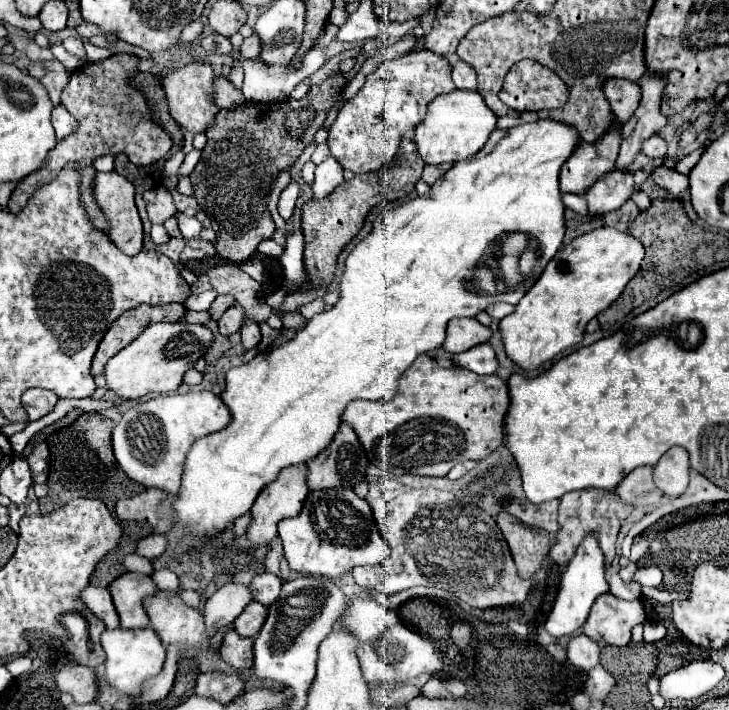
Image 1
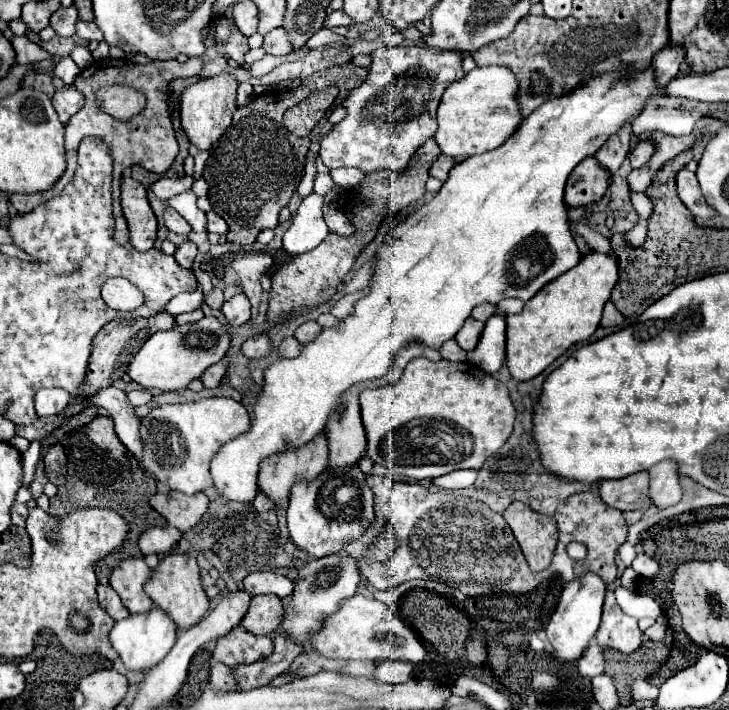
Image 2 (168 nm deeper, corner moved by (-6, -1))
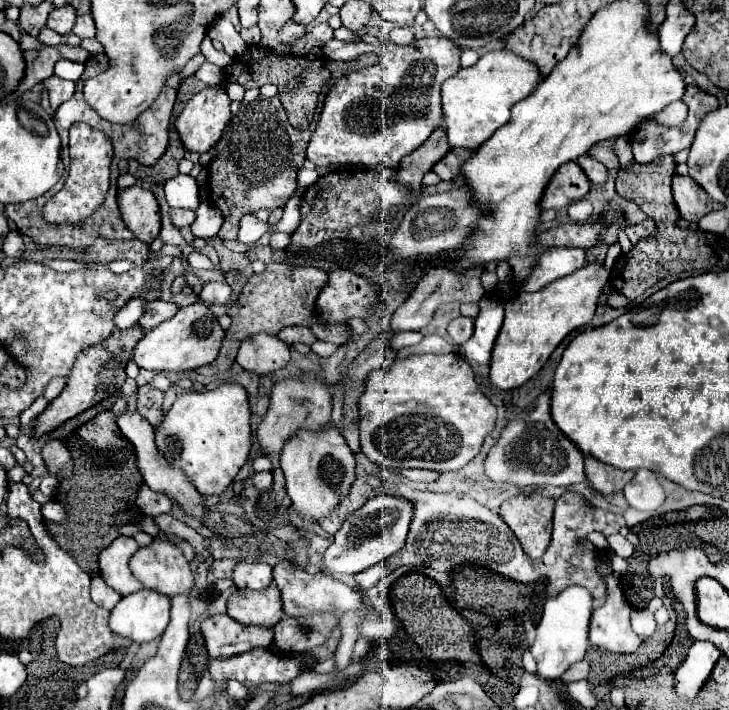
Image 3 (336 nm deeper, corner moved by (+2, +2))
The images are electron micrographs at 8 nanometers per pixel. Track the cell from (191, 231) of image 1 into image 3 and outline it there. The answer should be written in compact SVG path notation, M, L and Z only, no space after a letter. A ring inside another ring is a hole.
M178 174L174 178L170 178L164 184L164 192L166 192L166 202L172 208L184 208L184 210L196 210L200 206L198 200L198 186L196 180L192 176L184 176Z

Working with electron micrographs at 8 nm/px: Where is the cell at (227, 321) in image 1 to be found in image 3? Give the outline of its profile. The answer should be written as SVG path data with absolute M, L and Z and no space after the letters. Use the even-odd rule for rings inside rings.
M208 282L208 284L202 288L200 300L202 300L204 304L228 304L230 296L232 296L232 288L230 288L230 284Z

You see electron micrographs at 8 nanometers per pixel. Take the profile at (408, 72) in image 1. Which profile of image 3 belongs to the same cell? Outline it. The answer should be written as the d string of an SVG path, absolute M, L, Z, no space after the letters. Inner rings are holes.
M422 36L412 44L398 46L392 42L382 42L382 52L378 54L378 62L370 68L356 70L344 78L340 78L328 92L322 108L320 122L316 132L312 134L306 158L316 166L372 166L380 164L386 168L396 168L398 162L414 152L442 122L440 108L440 86L446 78L454 76L460 70L460 46L452 44L452 40L444 36Z

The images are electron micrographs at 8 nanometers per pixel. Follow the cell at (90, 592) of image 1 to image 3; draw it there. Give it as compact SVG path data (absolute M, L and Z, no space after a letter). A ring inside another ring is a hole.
M98 576L92 578L90 596L104 610L112 610L120 602L120 598L122 598L120 594L116 594L116 590L112 590L110 586L106 586L106 582L102 578L98 578Z

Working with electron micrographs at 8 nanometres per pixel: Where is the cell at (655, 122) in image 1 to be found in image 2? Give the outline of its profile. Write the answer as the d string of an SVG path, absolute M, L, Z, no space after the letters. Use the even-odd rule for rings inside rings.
M666 43L652 59L652 67L656 69L656 79L660 85L666 85L668 79L674 79L680 73L680 63L684 61L684 47L676 43Z

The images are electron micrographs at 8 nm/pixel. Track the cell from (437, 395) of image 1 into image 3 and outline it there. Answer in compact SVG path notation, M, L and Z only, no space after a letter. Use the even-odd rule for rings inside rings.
M410 354L406 358L398 358L390 370L374 370L364 386L364 392L360 396L360 444L362 444L362 452L366 454L366 458L370 462L374 462L380 468L392 468L392 470L404 470L404 468L426 468L426 470L436 470L436 472L450 472L450 470L460 470L462 466L466 466L470 460L474 460L474 456L480 452L486 436L494 430L496 426L496 406L490 402L490 398L486 394L482 394L482 390L476 384L474 378L474 370L470 368L470 364L460 358L458 354Z

